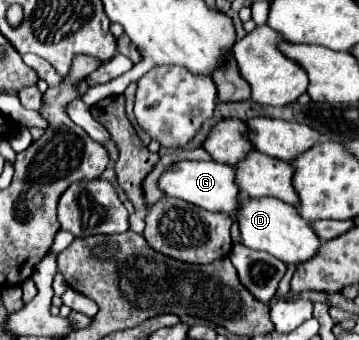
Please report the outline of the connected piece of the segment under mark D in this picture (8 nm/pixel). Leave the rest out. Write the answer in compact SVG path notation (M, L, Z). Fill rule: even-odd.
M247 199L237 213L237 223L241 231L241 245L257 251L271 253L285 265L289 263L305 263L307 259L315 257L319 253L321 241L315 235L313 227L299 215L299 211L293 205L287 205L279 199Z

